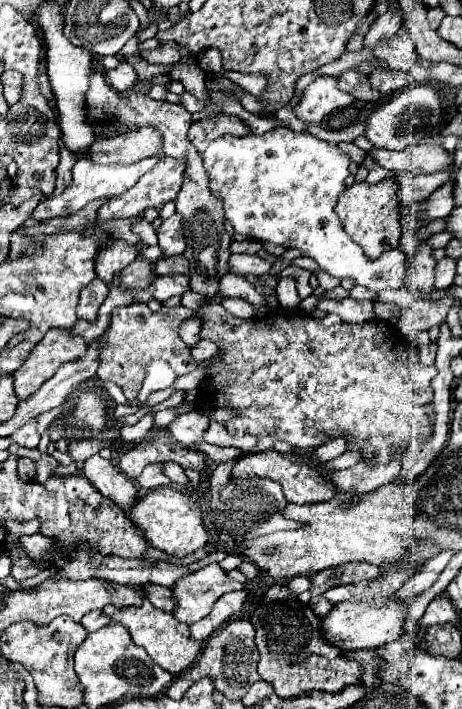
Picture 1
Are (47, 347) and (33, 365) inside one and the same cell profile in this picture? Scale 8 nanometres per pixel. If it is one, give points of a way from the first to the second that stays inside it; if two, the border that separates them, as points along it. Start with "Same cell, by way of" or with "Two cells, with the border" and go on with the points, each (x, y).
Same cell, by way of (41, 357)

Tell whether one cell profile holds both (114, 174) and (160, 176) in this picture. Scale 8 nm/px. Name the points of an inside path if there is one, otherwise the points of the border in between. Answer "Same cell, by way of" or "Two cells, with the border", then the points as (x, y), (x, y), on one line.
Two cells, with the border (108, 198), (120, 195), (123, 191), (132, 188), (144, 174), (150, 173), (150, 170), (153, 170), (158, 165), (158, 162), (161, 162), (161, 156)

